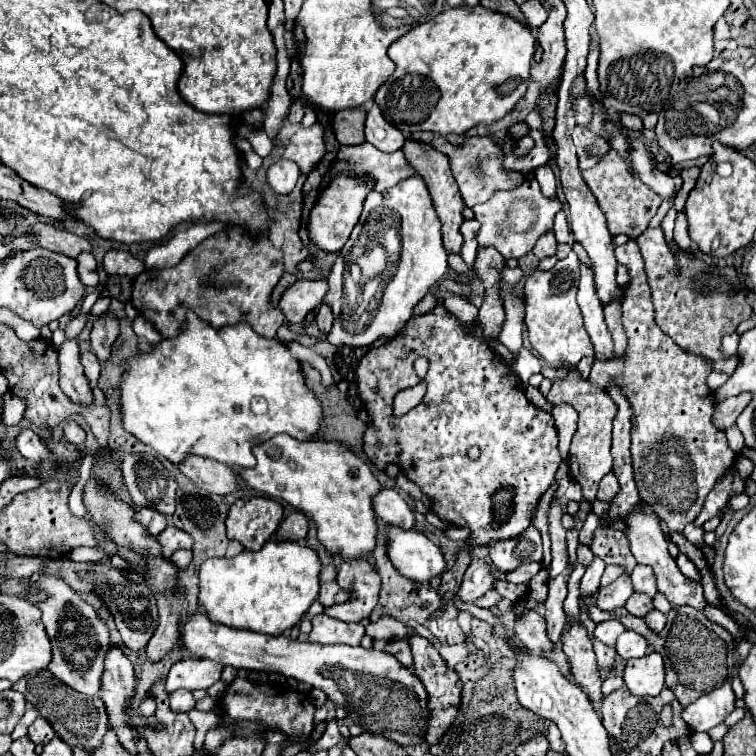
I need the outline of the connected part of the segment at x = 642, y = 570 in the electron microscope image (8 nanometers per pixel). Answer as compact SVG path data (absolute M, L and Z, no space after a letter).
M636 564L636 568L632 570L630 578L632 578L632 584L634 584L636 592L644 592L644 594L654 598L654 594L656 594L656 576L654 576L650 566Z

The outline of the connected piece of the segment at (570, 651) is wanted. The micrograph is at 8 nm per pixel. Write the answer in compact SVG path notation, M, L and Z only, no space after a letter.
M572 620L572 624L564 628L560 640L562 640L562 650L570 660L570 670L576 678L576 684L588 692L590 700L594 702L600 700L602 680L600 680L600 672L596 666L596 656L592 650L594 646L592 646L590 634L578 620Z

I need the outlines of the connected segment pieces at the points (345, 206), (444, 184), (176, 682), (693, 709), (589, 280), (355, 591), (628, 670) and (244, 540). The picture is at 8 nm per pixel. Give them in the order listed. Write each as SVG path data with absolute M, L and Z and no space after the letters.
M330 172L330 182L328 186L322 188L314 208L310 210L310 220L308 220L308 232L310 232L310 240L326 250L326 252L336 252L340 250L352 228L356 226L364 200L368 196L368 192L374 190L374 180L370 180L370 176L358 176L358 174L338 174L338 172Z
M406 138L404 146L402 146L402 152L404 152L406 160L412 164L412 168L426 180L426 186L428 186L430 196L434 200L438 218L442 222L442 236L444 236L444 250L446 250L446 254L460 254L460 248L462 248L460 226L462 226L462 220L464 220L462 218L462 210L466 208L466 204L462 204L462 196L460 196L456 180L454 180L454 176L450 172L450 162L446 160L446 156L442 152L438 152L430 144L414 140L414 138Z
M186 658L176 662L166 678L166 690L208 690L212 684L220 680L222 664L214 660L204 660L204 658Z
M724 682L720 688L704 694L694 704L686 706L682 718L694 732L708 732L710 728L724 722L724 718L734 710L734 690L730 682Z
M580 264L580 272L582 272L582 278L580 278L580 286L578 286L578 306L582 310L586 330L592 338L596 352L606 356L608 360L614 360L616 358L614 356L614 342L612 342L612 336L610 336L606 322L604 322L602 302L596 296L592 272L586 264Z
M368 560L342 562L338 568L338 586L350 594L350 600L324 608L332 618L344 622L360 622L370 616L378 604L380 594L380 576Z
M658 652L632 658L624 668L624 682L634 696L658 696L664 688L664 676L664 658Z
M270 498L236 500L226 518L226 534L246 550L260 550L284 518L282 504Z

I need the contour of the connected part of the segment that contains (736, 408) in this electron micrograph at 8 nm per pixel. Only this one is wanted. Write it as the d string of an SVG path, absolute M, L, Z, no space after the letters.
M742 392L742 396L732 396L722 400L716 408L714 408L714 424L720 430L726 430L728 426L732 426L736 422L736 418L740 416L740 412L746 408L746 404L750 402L752 394L750 392Z

